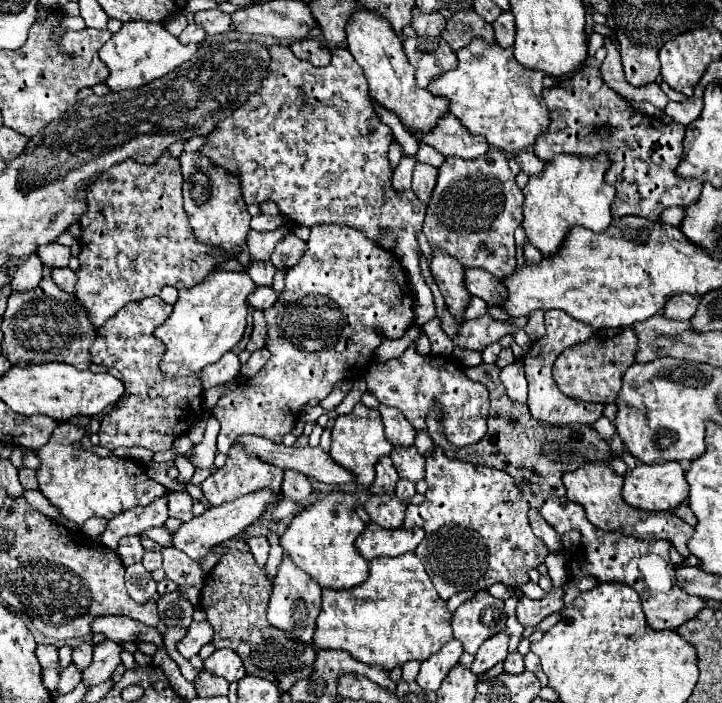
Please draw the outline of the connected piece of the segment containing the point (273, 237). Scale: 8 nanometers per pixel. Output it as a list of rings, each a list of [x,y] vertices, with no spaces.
[[[250,230],[248,234],[248,250],[252,260],[270,260],[274,246],[288,234],[288,230],[272,230],[272,232],[256,232]]]

